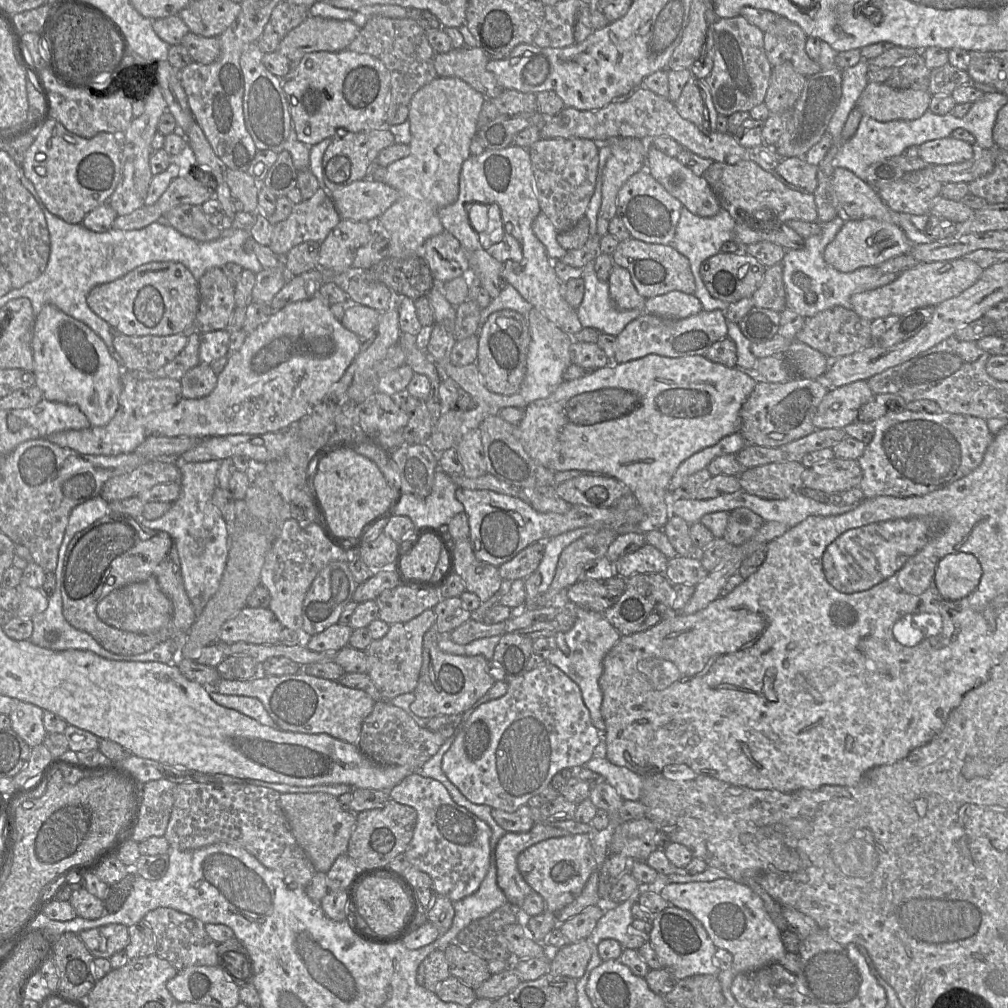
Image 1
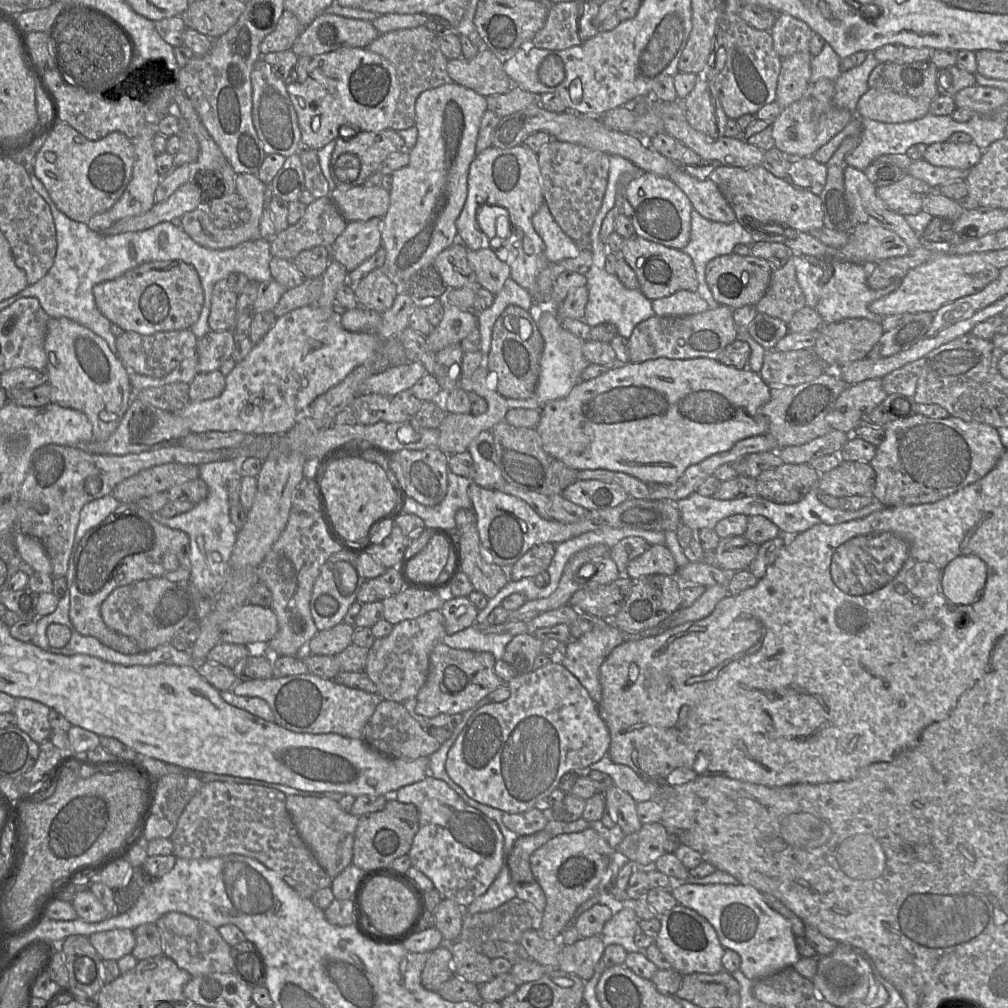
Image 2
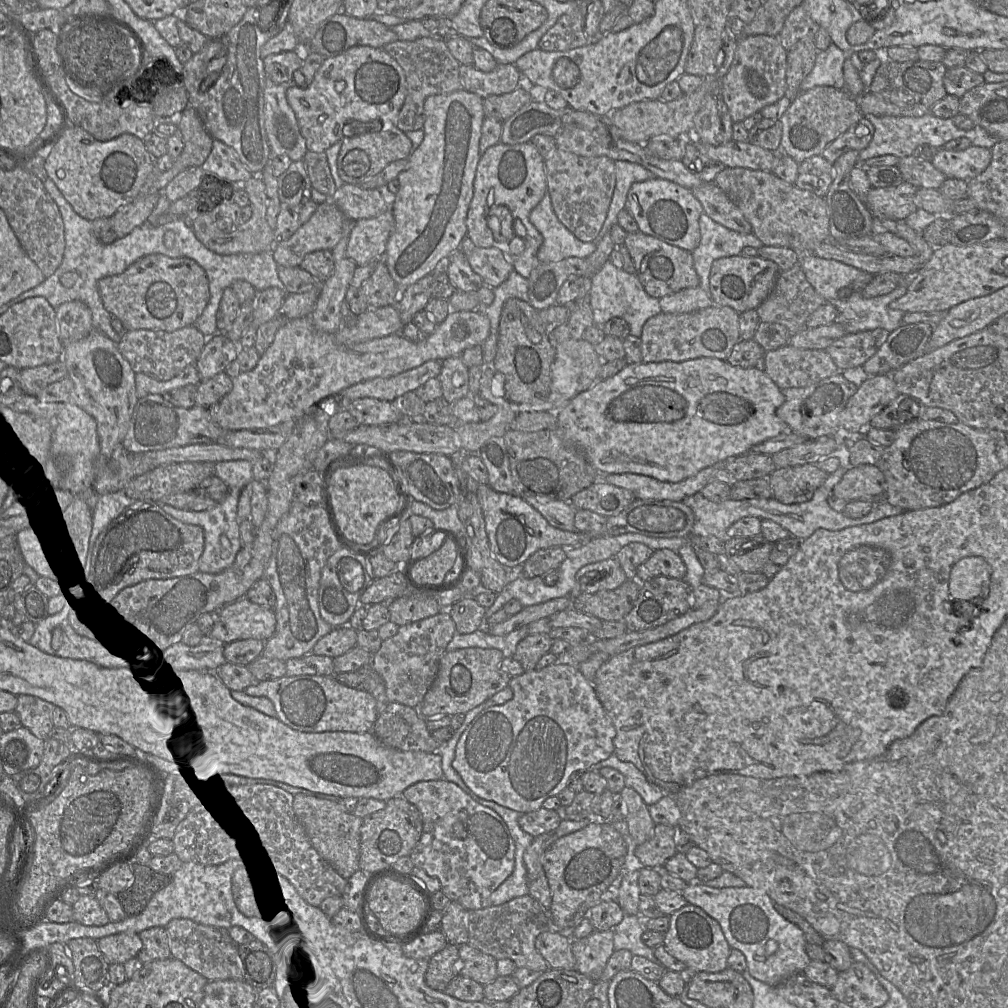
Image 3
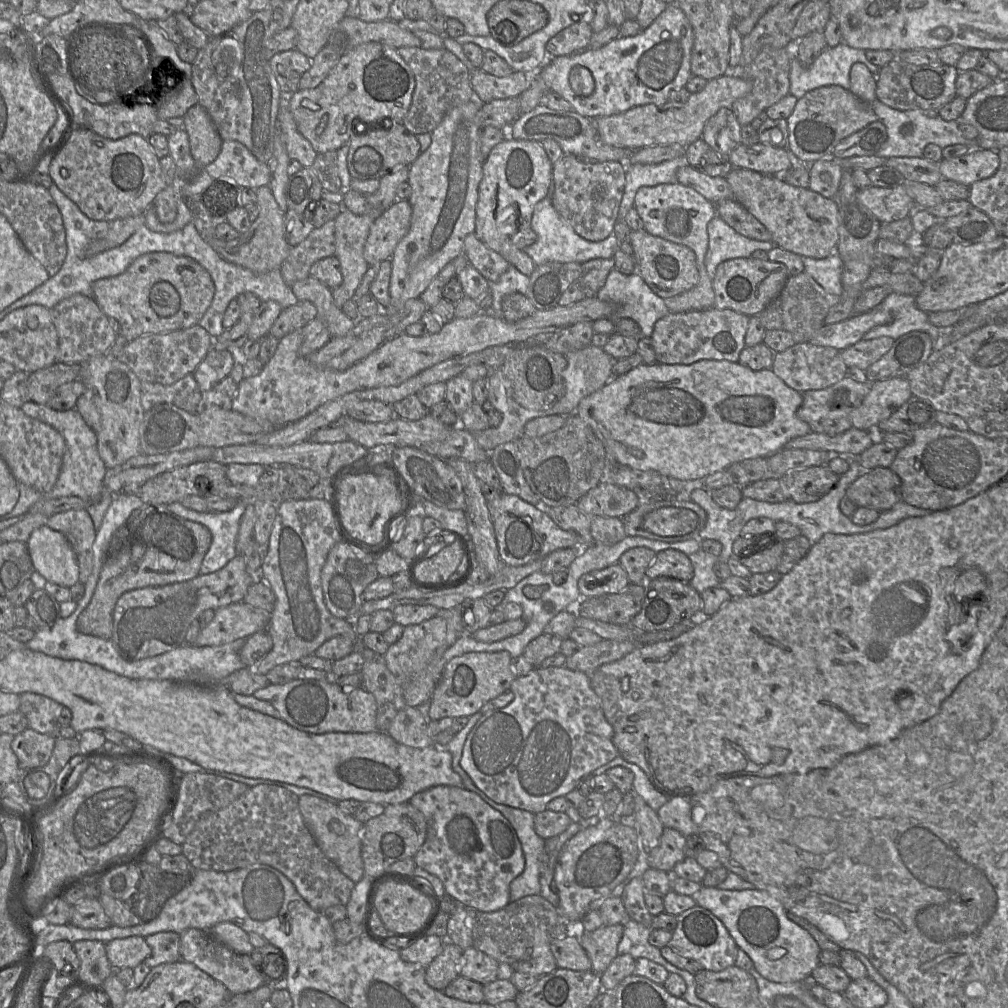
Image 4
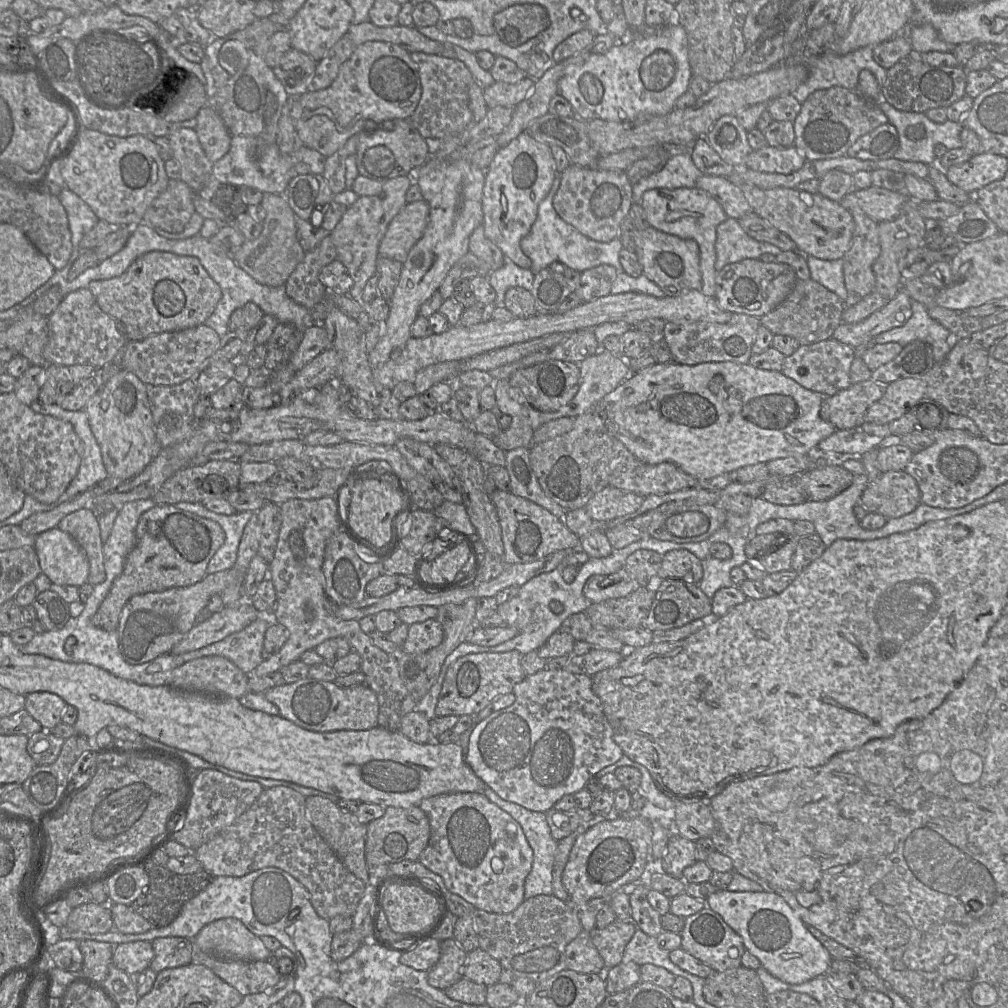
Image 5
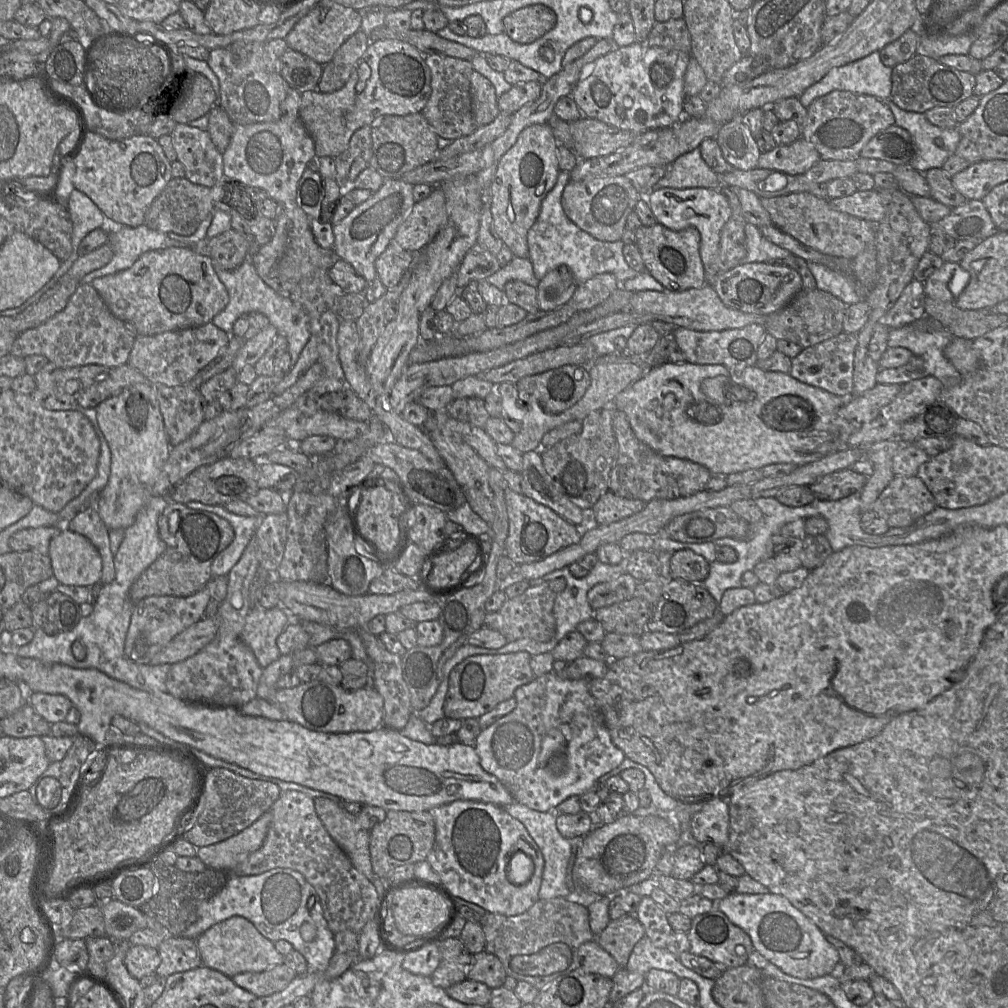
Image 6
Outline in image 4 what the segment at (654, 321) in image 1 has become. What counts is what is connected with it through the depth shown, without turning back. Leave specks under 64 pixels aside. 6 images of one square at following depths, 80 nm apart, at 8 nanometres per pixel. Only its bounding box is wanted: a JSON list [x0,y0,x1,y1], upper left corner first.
[650,307,750,365]

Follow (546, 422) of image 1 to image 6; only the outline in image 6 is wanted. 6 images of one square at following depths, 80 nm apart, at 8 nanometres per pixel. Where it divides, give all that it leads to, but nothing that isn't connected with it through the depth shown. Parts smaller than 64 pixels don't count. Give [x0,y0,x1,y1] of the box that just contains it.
[611,362,860,476]

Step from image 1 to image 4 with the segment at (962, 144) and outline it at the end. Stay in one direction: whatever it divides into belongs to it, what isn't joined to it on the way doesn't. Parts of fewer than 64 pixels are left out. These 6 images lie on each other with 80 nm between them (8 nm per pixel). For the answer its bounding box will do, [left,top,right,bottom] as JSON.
[939,148,999,186]

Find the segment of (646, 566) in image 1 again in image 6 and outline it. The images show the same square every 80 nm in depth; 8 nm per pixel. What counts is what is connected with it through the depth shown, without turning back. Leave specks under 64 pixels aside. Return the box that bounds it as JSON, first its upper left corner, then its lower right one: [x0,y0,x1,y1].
[670,549,710,583]

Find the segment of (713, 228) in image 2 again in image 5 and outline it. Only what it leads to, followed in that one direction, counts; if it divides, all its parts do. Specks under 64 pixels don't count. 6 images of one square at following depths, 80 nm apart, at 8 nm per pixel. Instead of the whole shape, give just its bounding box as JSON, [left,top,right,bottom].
[715,217,782,272]

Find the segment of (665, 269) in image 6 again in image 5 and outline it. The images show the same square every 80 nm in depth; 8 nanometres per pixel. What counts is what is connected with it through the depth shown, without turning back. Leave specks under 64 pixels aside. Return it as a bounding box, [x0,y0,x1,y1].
[634,226,701,296]

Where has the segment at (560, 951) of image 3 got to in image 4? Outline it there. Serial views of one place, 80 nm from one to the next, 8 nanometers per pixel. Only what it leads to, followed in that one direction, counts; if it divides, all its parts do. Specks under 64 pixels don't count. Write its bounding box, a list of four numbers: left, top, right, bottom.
[551,935,591,971]

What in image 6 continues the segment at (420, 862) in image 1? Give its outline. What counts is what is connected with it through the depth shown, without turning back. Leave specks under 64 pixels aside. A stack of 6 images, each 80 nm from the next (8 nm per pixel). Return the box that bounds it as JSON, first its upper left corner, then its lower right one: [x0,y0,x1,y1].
[426,800,544,916]

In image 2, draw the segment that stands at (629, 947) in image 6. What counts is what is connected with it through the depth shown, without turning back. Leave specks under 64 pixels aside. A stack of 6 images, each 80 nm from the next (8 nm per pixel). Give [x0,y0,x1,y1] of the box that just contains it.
[558,935,605,981]

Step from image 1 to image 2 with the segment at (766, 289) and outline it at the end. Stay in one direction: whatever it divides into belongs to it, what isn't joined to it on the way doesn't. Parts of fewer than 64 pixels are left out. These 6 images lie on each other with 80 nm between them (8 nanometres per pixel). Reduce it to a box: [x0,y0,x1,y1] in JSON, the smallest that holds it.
[755,257,807,324]

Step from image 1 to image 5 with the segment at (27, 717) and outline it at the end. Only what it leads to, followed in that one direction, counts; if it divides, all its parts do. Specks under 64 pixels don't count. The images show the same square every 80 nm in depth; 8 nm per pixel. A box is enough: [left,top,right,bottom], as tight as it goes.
[25,692,67,730]

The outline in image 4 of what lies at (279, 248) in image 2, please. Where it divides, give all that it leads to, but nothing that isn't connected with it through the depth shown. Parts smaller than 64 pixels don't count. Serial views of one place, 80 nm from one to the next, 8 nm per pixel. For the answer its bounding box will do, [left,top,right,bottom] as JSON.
[280,220,335,287]

